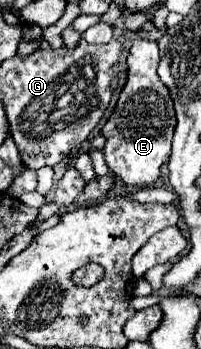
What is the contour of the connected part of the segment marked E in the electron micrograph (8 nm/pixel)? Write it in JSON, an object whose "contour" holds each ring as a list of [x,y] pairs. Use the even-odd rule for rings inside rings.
{"contour":[[[135,38],[131,52],[127,56],[129,76],[127,84],[119,96],[119,102],[103,128],[107,144],[103,148],[107,166],[115,176],[131,186],[149,186],[159,178],[159,168],[169,160],[173,130],[175,130],[175,110],[167,86],[157,76],[159,48],[157,42]]]}

